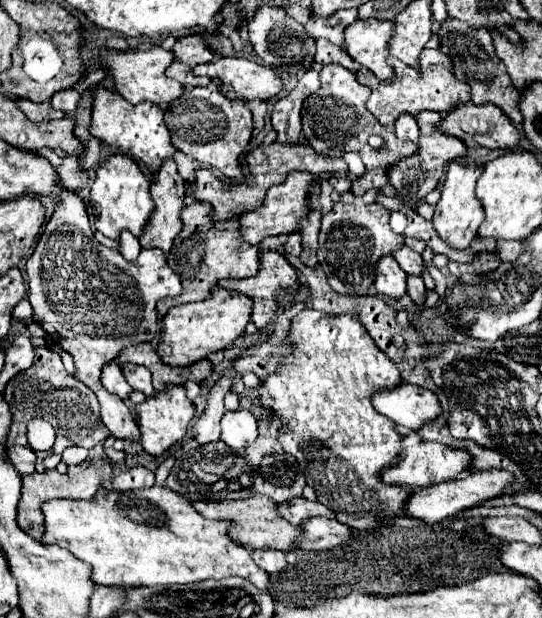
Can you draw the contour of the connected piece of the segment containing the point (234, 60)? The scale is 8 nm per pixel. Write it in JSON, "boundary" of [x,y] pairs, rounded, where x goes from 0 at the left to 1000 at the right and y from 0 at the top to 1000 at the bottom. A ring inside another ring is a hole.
{"boundary":[[[406,92],[391,102],[362,105],[362,121],[410,131],[410,154],[421,160],[494,160],[520,144],[520,128],[498,108],[483,108],[450,92]]]}

